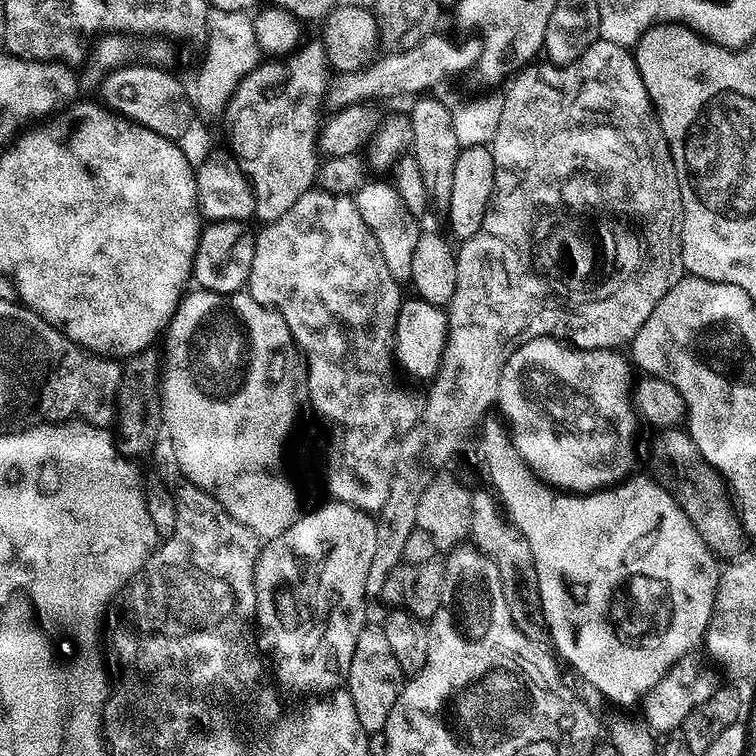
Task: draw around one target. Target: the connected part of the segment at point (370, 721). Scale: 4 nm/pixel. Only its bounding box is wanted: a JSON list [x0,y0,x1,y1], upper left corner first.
[346,623,404,733]

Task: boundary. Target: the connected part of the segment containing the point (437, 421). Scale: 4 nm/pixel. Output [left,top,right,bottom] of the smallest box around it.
[362,38,686,598]

